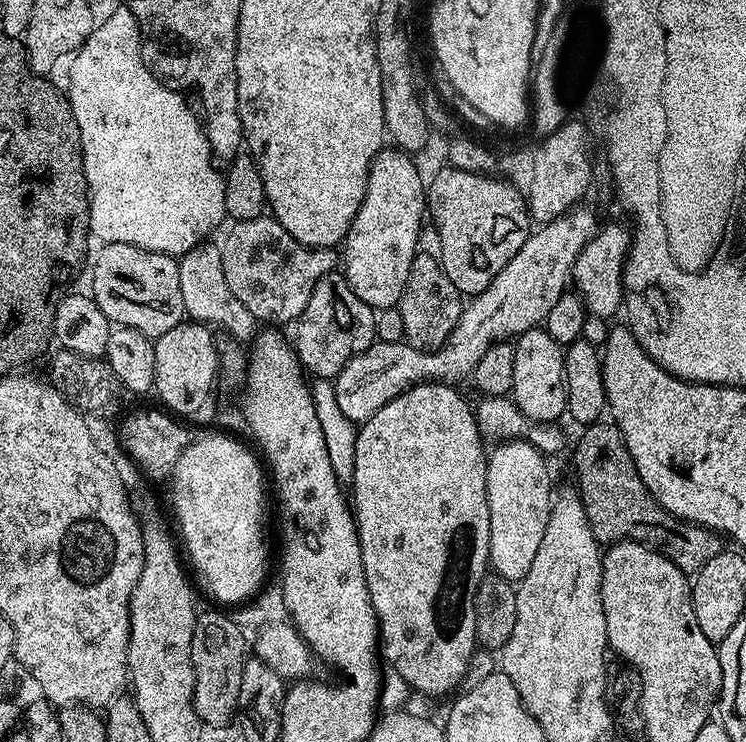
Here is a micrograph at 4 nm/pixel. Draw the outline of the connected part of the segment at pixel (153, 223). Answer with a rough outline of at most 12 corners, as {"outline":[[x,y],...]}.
{"outline":[[114,10],[71,57],[88,231],[186,255],[226,220],[197,113]]}

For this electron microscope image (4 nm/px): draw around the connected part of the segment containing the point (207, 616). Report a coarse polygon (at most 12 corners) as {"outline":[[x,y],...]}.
{"outline":[[201,611],[192,639],[201,725],[233,723],[246,636]]}

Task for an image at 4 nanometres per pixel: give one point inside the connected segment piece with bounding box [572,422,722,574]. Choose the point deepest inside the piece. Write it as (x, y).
(618, 506)

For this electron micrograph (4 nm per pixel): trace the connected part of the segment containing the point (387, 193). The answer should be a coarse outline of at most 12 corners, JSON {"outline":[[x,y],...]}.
{"outline":[[385,147],[342,245],[374,310],[400,303],[426,220],[426,180]]}

